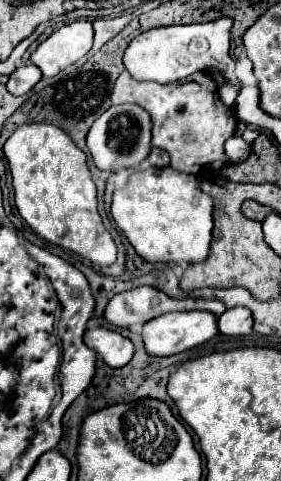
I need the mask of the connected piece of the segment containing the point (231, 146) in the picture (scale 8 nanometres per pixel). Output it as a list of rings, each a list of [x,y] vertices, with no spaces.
[[[232,136],[232,138],[226,142],[224,150],[226,150],[228,160],[234,162],[234,164],[236,164],[236,162],[244,162],[244,160],[248,158],[248,154],[250,154],[248,144],[246,144],[240,136]]]

